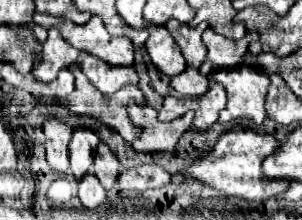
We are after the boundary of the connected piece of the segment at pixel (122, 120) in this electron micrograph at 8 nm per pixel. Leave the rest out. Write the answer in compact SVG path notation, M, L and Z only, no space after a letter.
M72 67L70 71L76 77L76 89L68 103L68 109L76 115L90 115L98 119L106 127L120 133L126 143L132 143L138 135L138 129L128 119L126 107L130 101L144 101L142 91L134 85L134 87L122 87L124 89L122 93L116 91L104 97L100 95L100 91L96 91L96 87L92 87L88 79L84 79L80 67Z

